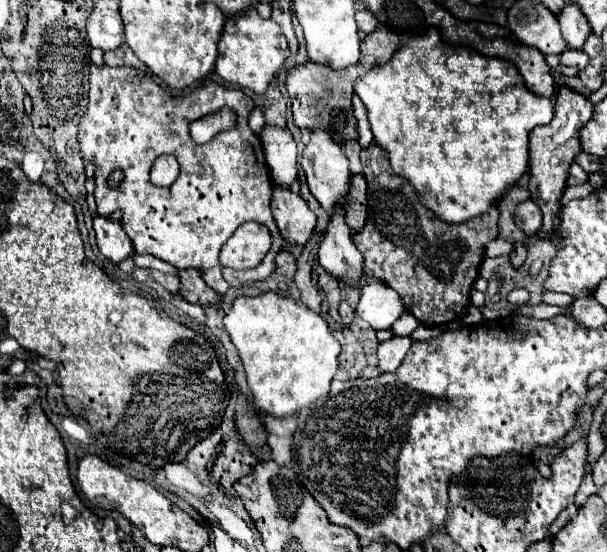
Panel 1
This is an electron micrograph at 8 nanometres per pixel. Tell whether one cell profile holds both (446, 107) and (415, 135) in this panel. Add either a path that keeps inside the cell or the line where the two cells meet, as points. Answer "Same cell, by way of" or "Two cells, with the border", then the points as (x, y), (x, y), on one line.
Same cell, by way of (441, 134)

